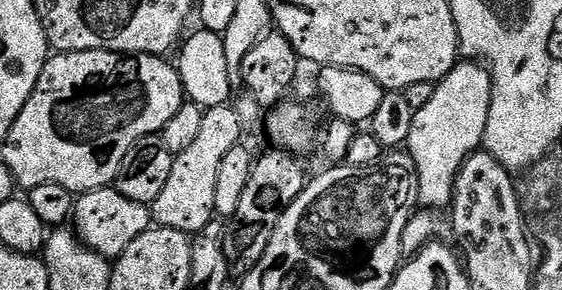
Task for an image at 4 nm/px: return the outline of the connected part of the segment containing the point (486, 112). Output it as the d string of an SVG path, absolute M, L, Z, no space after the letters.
M459 62L443 79L437 81L437 89L427 106L418 108L411 122L411 132L407 143L409 157L415 162L415 170L419 178L417 199L426 209L445 210L452 205L453 191L459 170L463 162L473 152L484 145L487 118L491 114L491 98L493 97L493 77L488 67L481 62Z

